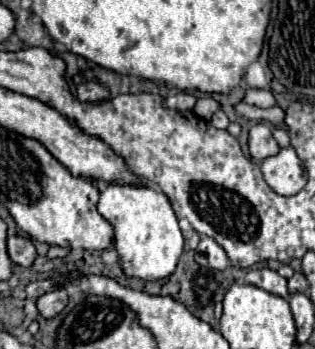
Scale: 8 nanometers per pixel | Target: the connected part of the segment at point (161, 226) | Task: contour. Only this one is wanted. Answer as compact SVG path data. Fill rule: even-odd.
M108 185L108 189L100 193L98 211L114 227L114 249L118 251L124 275L158 281L174 273L182 255L184 239L174 209L164 193L152 185Z

